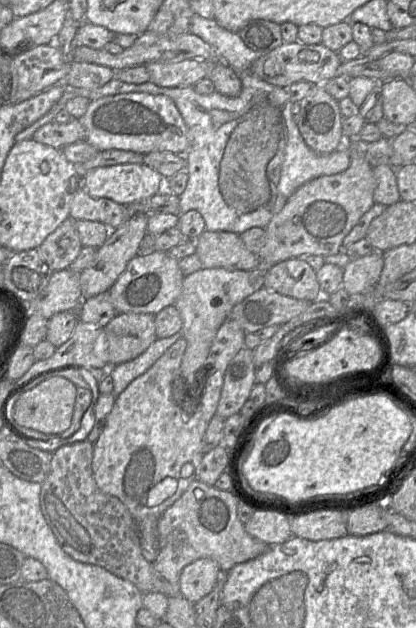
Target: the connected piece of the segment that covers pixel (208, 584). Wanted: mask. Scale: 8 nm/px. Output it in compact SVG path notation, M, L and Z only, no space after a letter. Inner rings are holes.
M198 559L187 565L180 576L180 595L195 604L207 596L221 579L222 572L216 561Z

